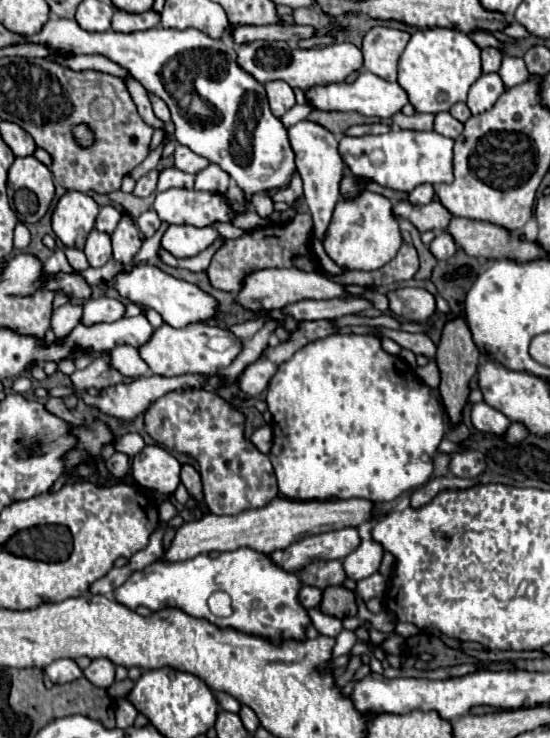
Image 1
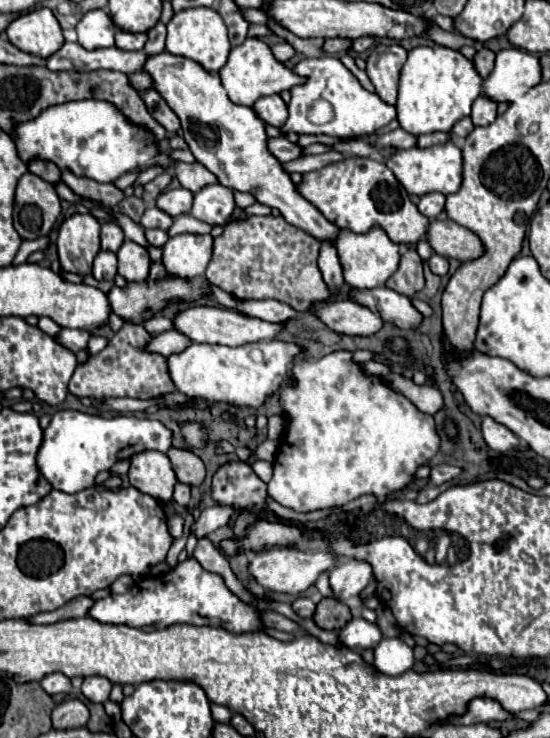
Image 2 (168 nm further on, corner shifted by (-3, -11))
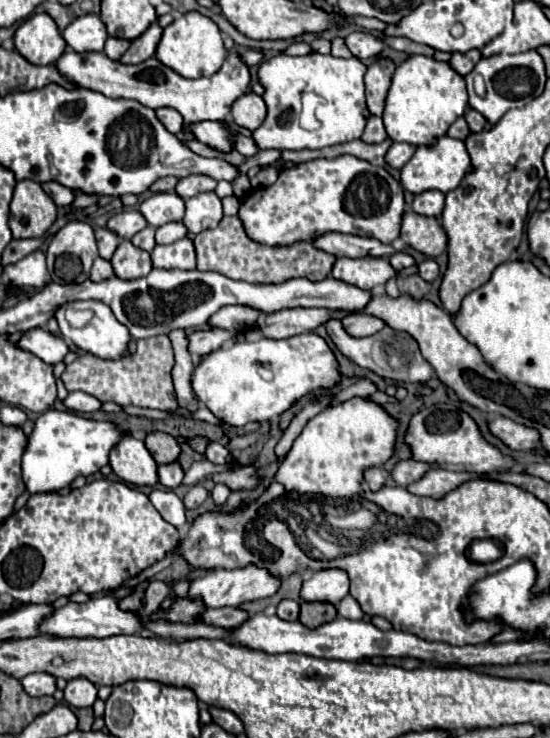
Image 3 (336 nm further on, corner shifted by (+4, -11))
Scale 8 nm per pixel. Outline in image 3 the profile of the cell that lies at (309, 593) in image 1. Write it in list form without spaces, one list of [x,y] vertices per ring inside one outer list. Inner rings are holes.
[[[281,601],[277,605],[277,617],[285,621],[297,621],[299,617],[299,603],[297,601]]]

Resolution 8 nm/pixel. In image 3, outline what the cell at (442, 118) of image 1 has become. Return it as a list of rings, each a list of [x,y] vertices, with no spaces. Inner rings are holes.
[[[391,143],[389,151],[385,153],[385,161],[393,169],[401,169],[415,153],[415,147],[409,143]]]

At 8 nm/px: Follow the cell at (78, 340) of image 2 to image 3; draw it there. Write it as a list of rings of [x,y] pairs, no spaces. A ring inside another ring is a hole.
[[[33,329],[27,331],[19,341],[17,347],[21,347],[23,351],[29,351],[33,355],[37,355],[41,361],[49,363],[49,365],[57,365],[63,361],[63,357],[67,355],[67,345],[63,341],[61,335],[55,335],[47,329]]]

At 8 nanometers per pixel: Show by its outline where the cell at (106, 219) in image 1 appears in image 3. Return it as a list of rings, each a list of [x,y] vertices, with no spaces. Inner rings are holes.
[[[105,227],[97,229],[95,237],[97,237],[97,245],[99,245],[99,255],[109,261],[113,257],[113,253],[115,253],[115,249],[117,249],[117,245],[119,245],[121,239],[113,231],[109,231]]]

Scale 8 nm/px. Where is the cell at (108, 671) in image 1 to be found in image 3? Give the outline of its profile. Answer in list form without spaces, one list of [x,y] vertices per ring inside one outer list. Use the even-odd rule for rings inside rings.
[[[73,679],[67,683],[63,699],[71,707],[91,707],[97,699],[97,687],[87,679]]]

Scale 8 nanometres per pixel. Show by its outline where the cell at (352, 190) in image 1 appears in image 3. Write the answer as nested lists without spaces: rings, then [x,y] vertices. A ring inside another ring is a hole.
[[[341,155],[335,159],[313,159],[301,163],[295,169],[283,171],[273,185],[251,189],[243,195],[237,217],[241,219],[245,233],[253,241],[269,247],[287,247],[299,241],[311,243],[323,233],[351,233],[361,237],[373,237],[381,243],[393,243],[401,231],[403,205],[405,201],[401,183],[395,181],[383,167],[375,167],[353,155]]]

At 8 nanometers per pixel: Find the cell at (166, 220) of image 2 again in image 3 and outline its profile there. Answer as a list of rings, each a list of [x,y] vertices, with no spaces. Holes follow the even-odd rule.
[[[125,209],[107,221],[107,229],[113,231],[119,239],[131,239],[145,225],[147,225],[147,221],[143,219],[143,215],[137,209]]]

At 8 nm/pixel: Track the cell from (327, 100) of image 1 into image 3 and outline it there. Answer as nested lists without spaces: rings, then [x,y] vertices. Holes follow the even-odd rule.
[[[311,51],[303,57],[289,57],[289,55],[275,55],[265,59],[259,69],[257,77],[259,83],[265,87],[261,95],[267,105],[267,115],[261,127],[253,131],[253,141],[257,147],[263,149],[321,149],[327,145],[347,143],[359,139],[365,129],[365,85],[364,75],[367,67],[357,59],[341,59],[333,55],[321,55]],[[301,93],[317,93],[325,99],[321,105],[321,127],[317,131],[305,131],[299,125],[299,95]]]

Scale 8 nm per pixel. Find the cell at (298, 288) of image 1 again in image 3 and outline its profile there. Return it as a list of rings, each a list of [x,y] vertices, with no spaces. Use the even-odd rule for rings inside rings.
[[[355,313],[355,315],[349,315],[343,319],[343,327],[351,337],[369,337],[369,335],[375,335],[377,331],[381,331],[385,327],[385,323],[377,317]]]

